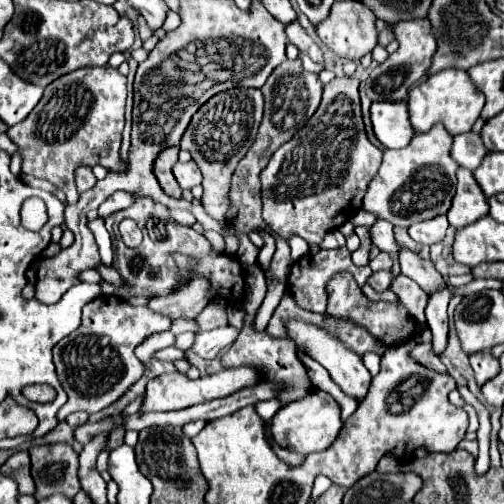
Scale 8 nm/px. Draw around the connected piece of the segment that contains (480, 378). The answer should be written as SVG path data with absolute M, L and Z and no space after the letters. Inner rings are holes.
M490 351L470 355L470 365L472 365L474 373L476 373L476 383L480 387L500 373L500 363L498 363L496 357L490 355Z

